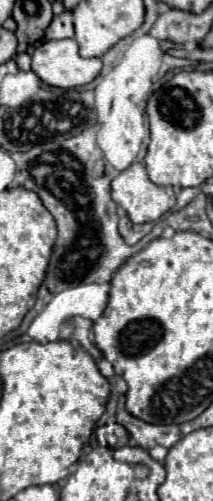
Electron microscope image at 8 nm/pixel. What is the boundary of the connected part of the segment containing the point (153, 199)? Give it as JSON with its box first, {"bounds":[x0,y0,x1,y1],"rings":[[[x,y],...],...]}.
{"bounds":[112,164,176,224],"rings":[[[132,164],[112,180],[112,200],[120,204],[134,224],[144,224],[164,216],[176,202],[170,186],[154,184],[144,164]]]}

